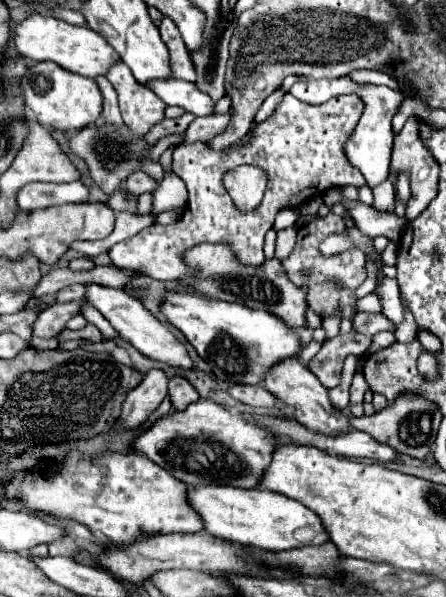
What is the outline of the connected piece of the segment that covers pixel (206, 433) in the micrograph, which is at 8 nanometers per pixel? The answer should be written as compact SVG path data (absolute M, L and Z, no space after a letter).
M197 400L185 410L173 410L157 418L153 426L133 440L131 446L155 464L167 468L171 476L187 486L215 482L239 488L255 488L263 470L271 462L275 442L277 440L271 432L245 422L241 414L233 416L211 400Z

